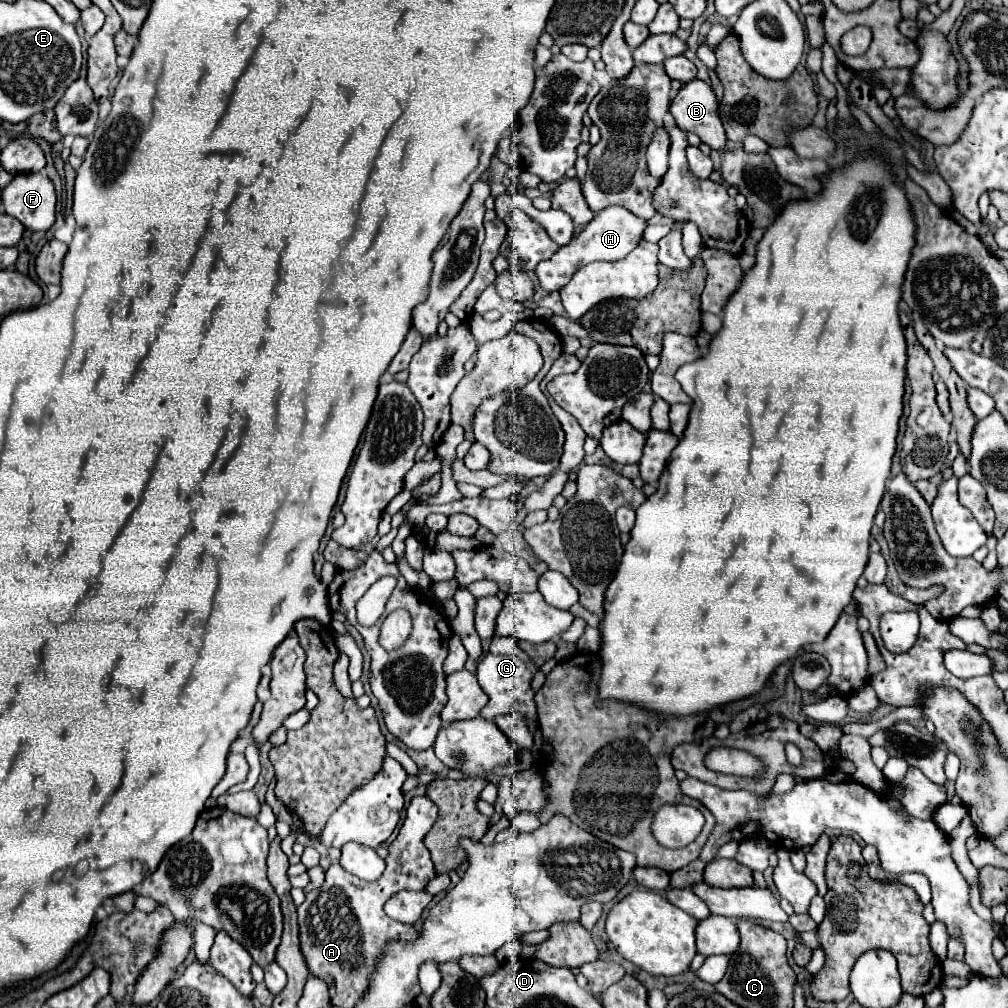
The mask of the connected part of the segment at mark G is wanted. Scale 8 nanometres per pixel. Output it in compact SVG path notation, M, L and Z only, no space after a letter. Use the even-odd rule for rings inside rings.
M494 636L490 642L490 652L482 658L476 672L482 690L490 698L488 704L480 710L480 716L486 720L494 720L500 714L512 714L514 710L518 710L520 716L536 720L536 702L534 702L534 692L530 688L534 674L536 674L536 666L532 664L532 660L528 660L526 652L518 646L516 638Z

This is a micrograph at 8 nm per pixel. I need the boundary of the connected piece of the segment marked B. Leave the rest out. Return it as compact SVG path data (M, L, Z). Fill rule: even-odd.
M692 80L684 84L670 104L670 114L684 132L694 132L714 150L726 148L726 132L718 114L718 100L710 84Z

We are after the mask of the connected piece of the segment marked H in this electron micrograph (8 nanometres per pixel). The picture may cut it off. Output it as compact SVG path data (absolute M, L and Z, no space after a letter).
M608 206L600 212L596 212L592 222L584 228L584 232L576 240L562 246L552 258L548 258L548 260L544 260L536 266L536 276L538 276L540 286L544 290L560 290L560 288L564 288L564 284L568 284L572 274L588 262L622 260L642 240L644 228L646 228L646 220L640 220L638 216L632 216L632 212L628 212L626 208Z

